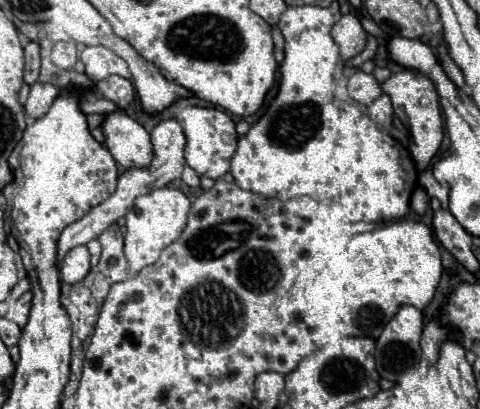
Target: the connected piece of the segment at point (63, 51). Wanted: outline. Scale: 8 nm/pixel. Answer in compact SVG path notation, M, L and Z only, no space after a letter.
M57 42L53 46L53 52L51 52L51 60L57 68L63 68L63 70L71 70L77 60L79 60L79 52L75 48L73 42Z

